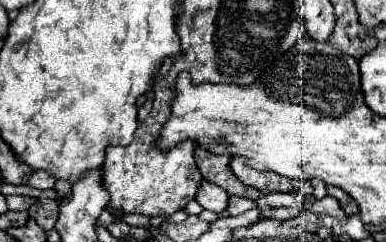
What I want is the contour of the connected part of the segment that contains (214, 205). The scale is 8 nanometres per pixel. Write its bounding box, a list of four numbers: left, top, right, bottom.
[196,180,228,214]

